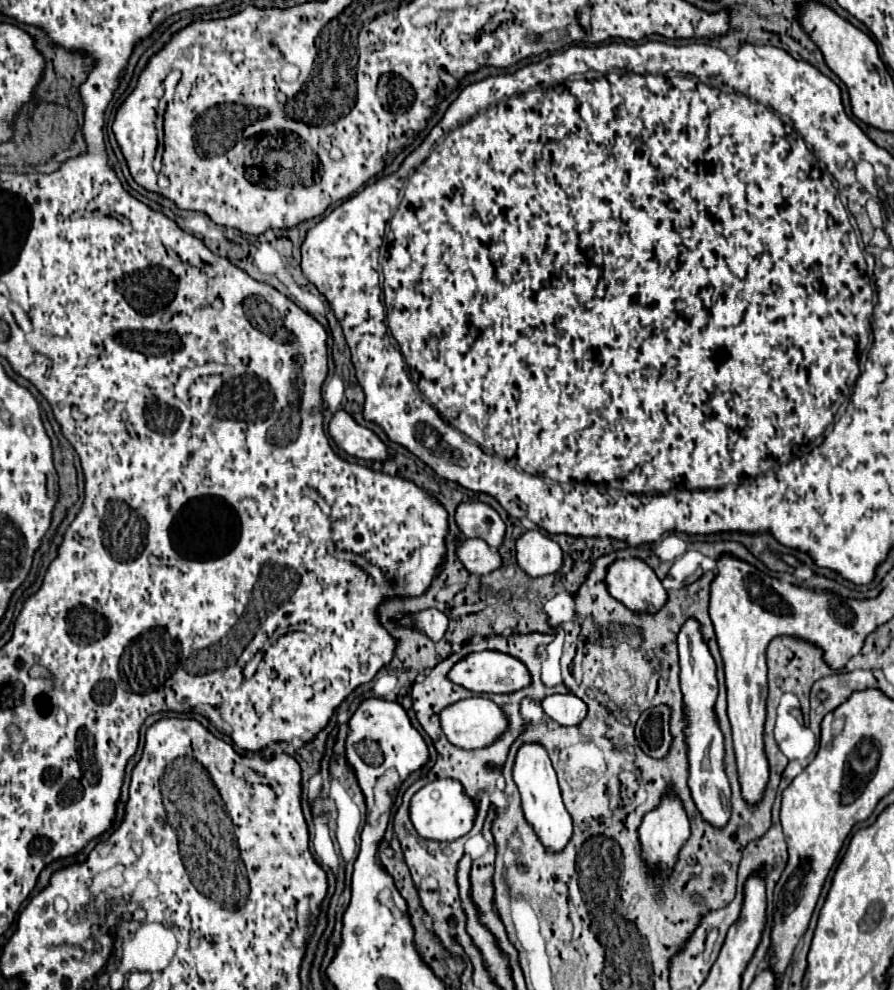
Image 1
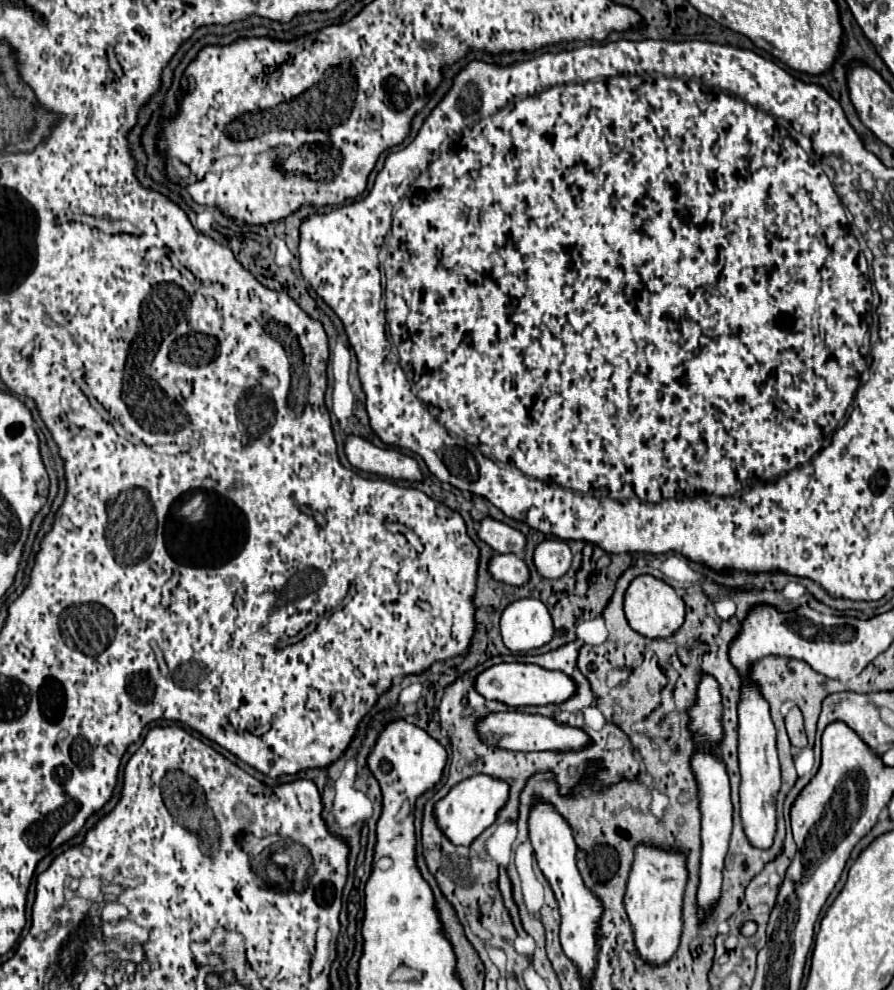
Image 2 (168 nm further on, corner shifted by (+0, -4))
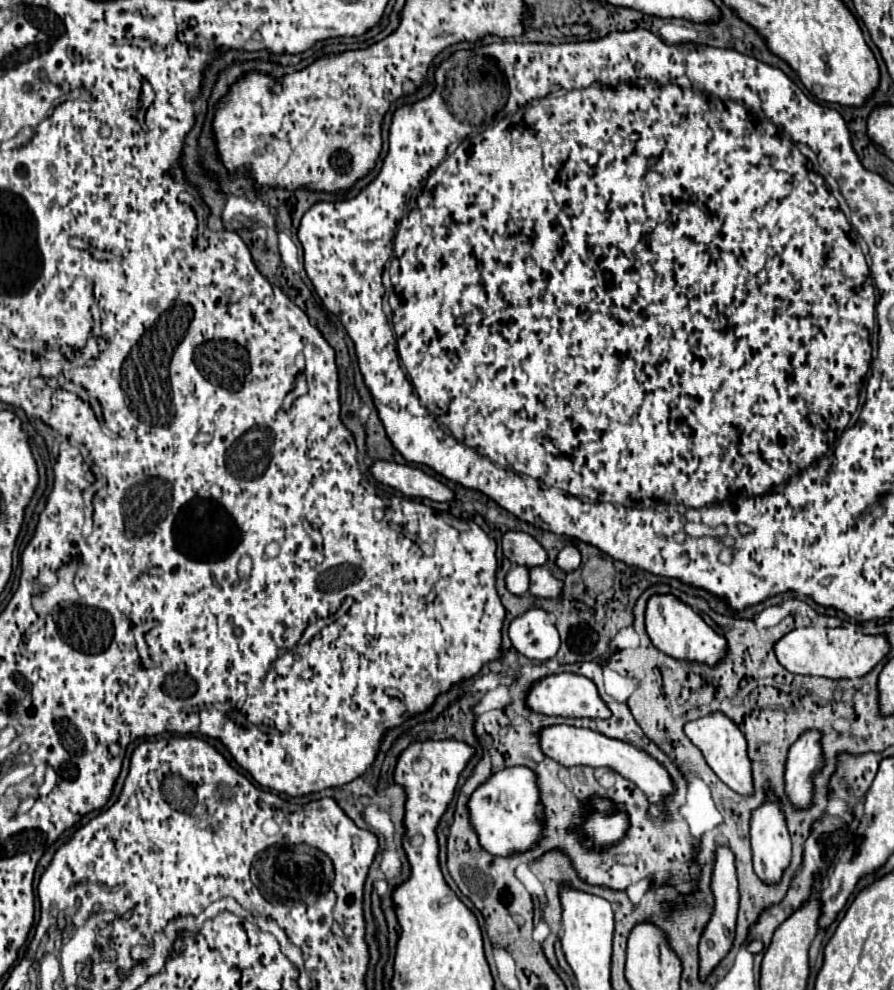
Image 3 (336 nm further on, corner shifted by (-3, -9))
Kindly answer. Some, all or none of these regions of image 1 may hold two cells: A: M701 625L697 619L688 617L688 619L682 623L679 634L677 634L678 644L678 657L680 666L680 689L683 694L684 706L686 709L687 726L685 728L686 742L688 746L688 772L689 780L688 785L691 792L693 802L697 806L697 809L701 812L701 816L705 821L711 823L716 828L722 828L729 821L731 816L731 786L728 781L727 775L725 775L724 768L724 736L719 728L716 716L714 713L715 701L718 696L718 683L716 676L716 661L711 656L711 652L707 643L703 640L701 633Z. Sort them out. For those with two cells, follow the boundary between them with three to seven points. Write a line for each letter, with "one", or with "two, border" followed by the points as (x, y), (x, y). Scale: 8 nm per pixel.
A: one

